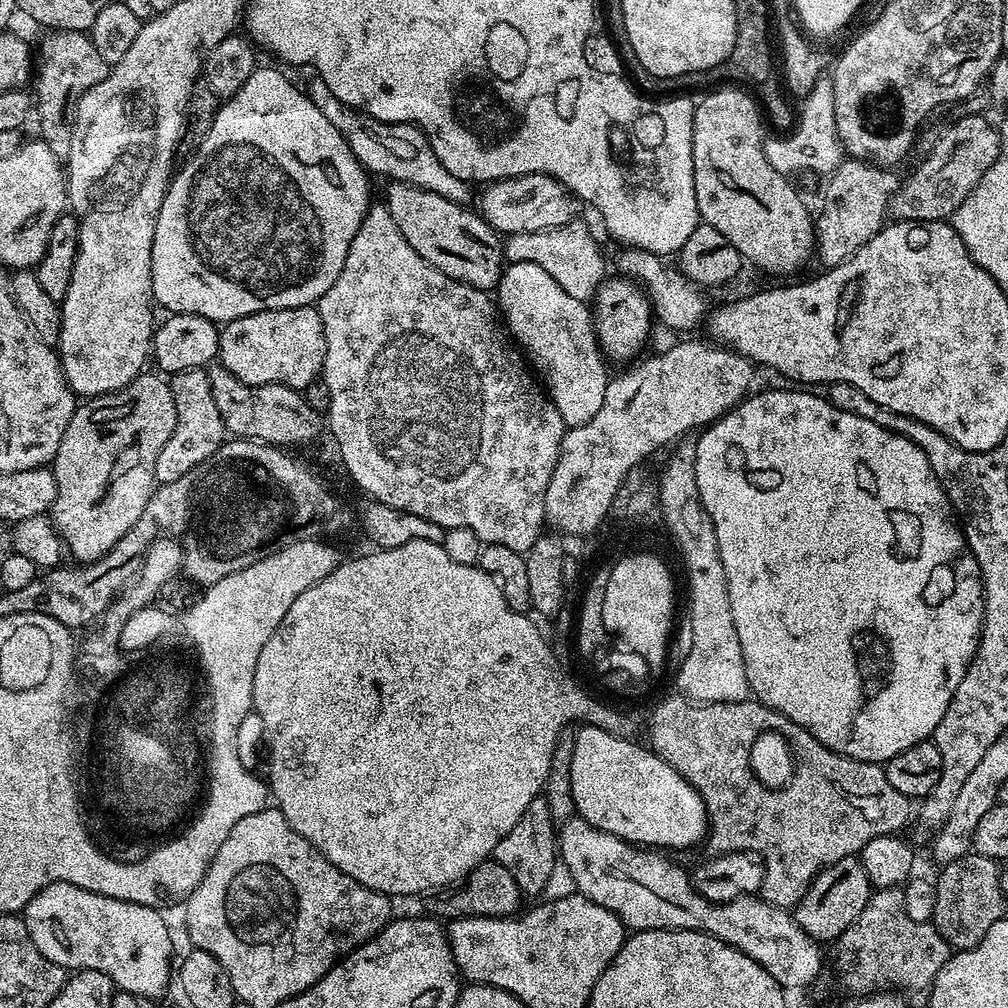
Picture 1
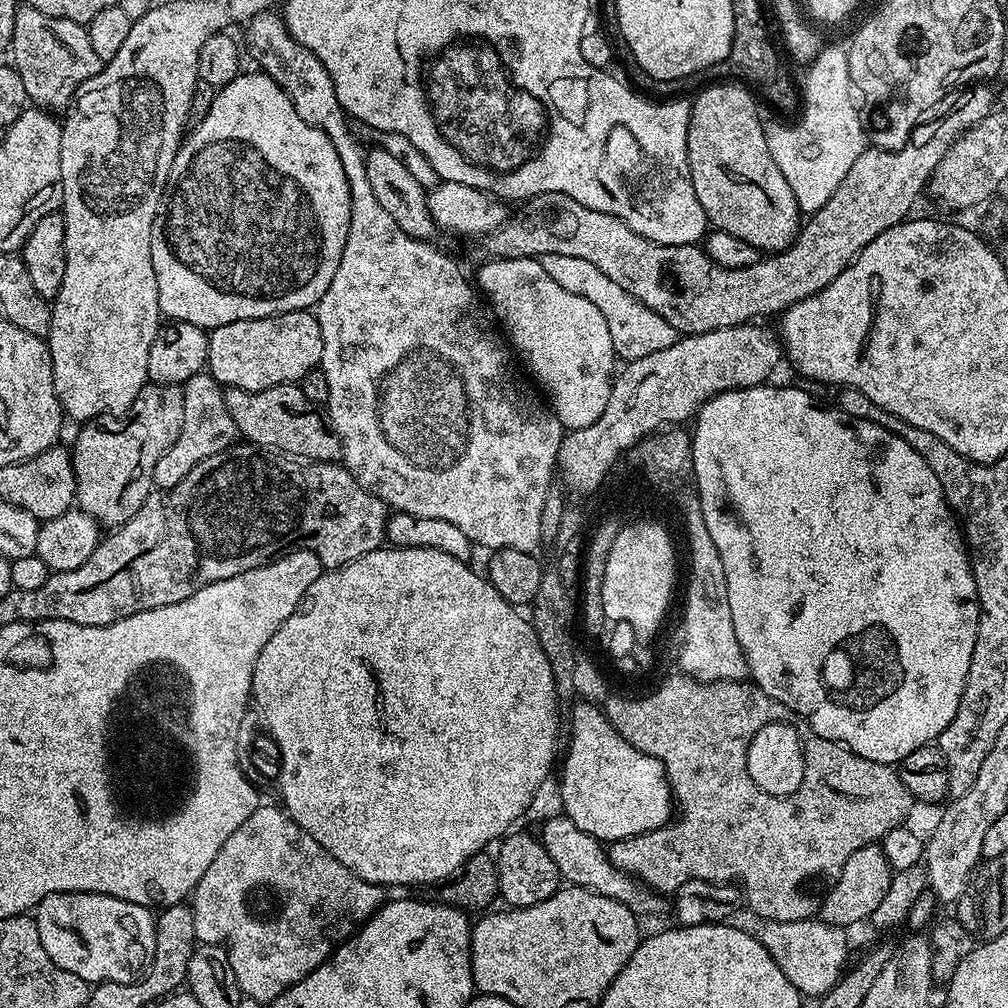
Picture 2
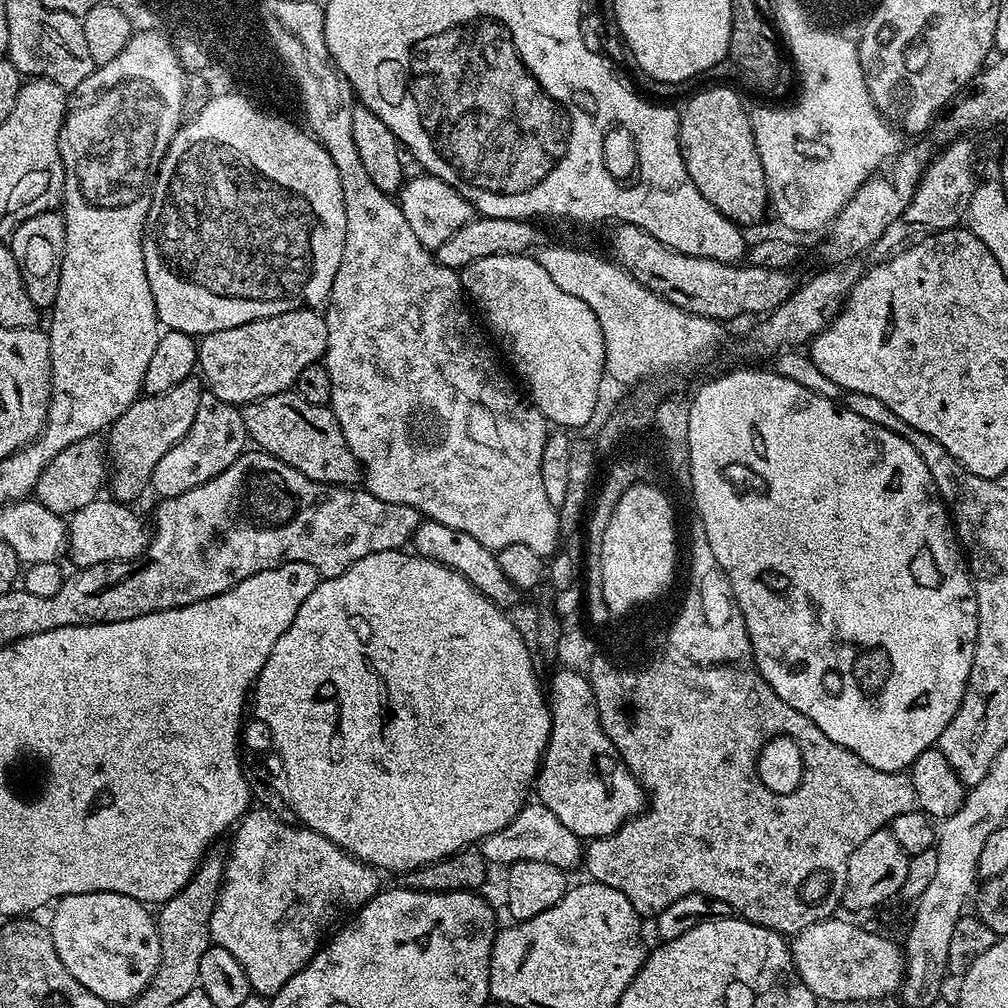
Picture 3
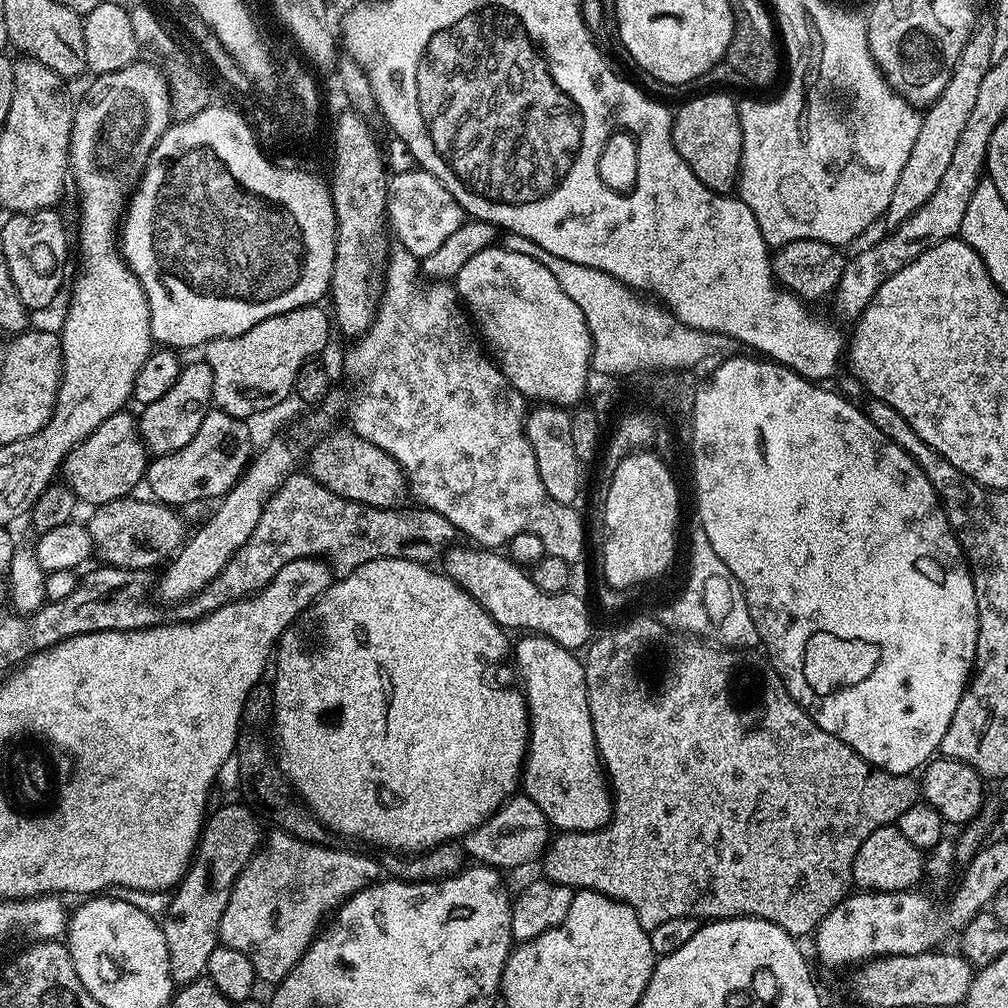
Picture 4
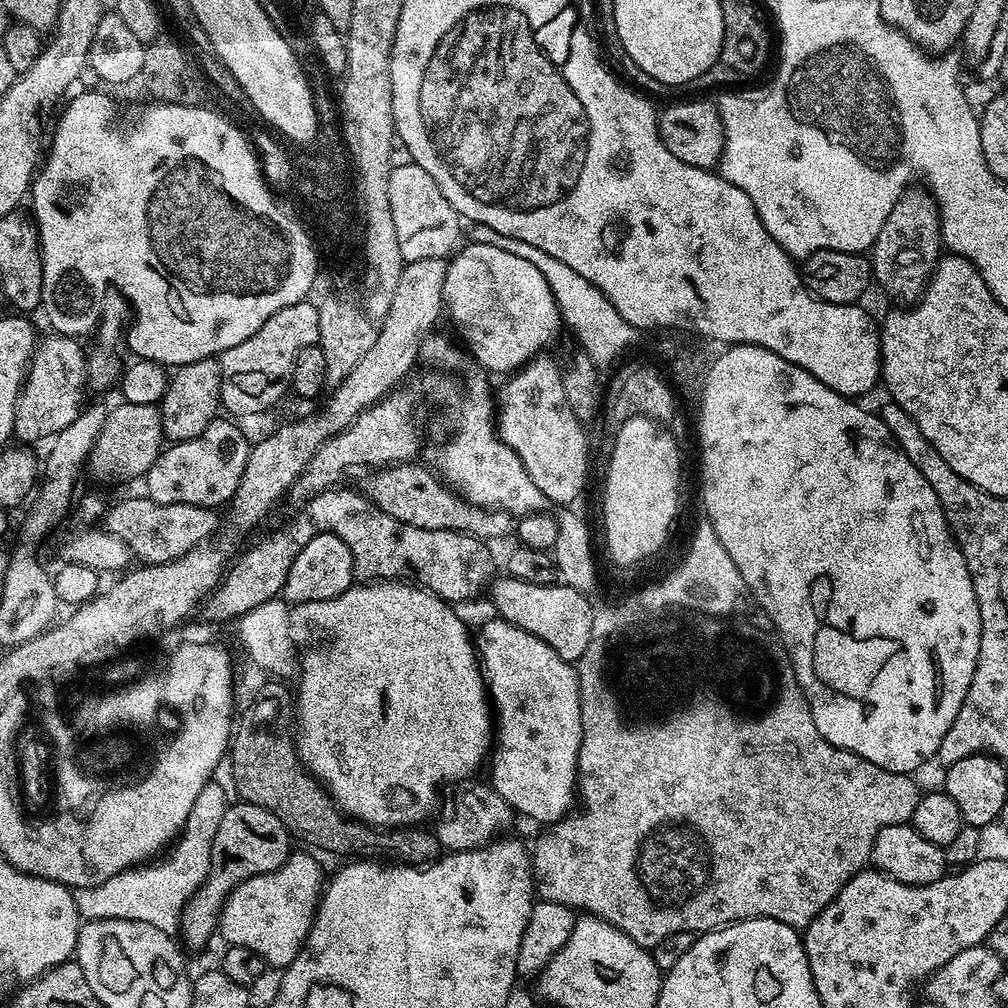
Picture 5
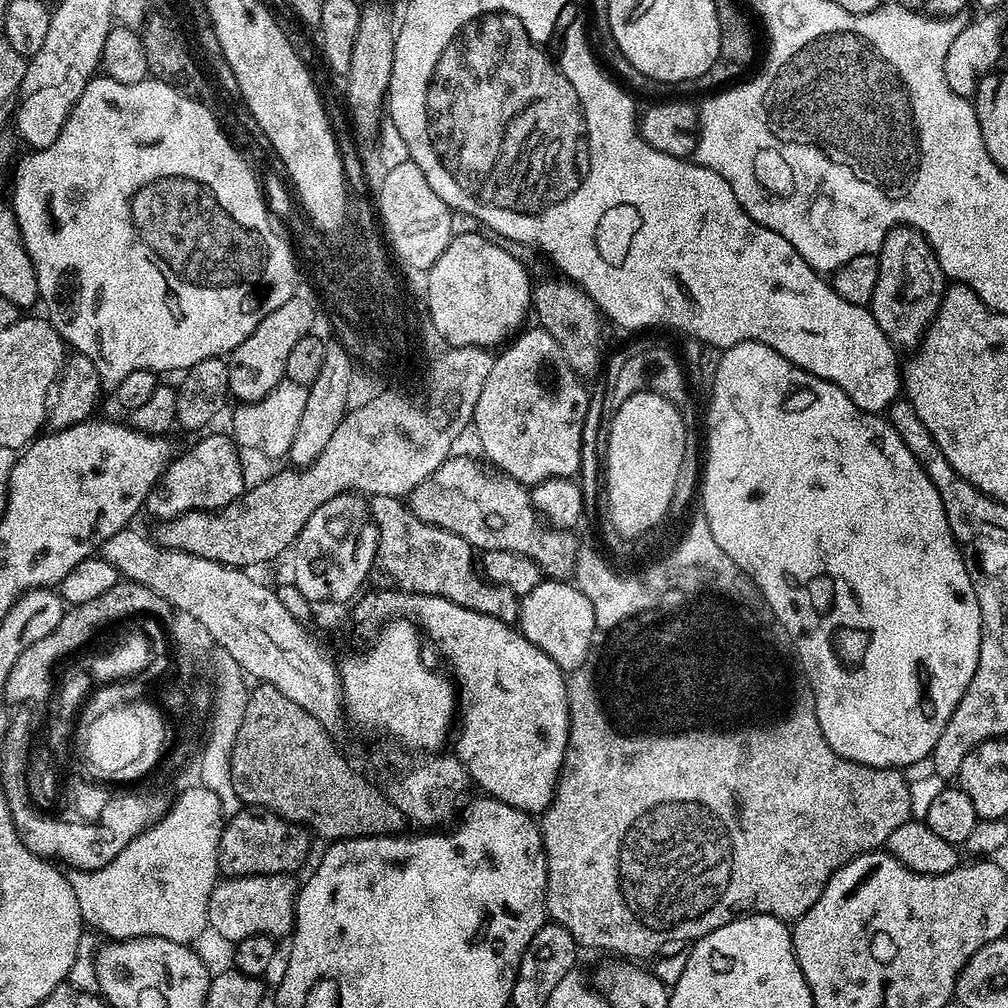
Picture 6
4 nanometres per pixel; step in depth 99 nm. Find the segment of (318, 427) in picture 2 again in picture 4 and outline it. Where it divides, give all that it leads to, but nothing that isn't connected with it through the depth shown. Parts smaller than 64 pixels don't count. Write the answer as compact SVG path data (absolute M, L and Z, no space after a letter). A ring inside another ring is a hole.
M336 426L327 434L319 437L306 456L307 471L326 490L338 494L347 500L353 500L375 508L398 508L409 499L408 479L400 464L386 454L374 442L366 442L351 427Z

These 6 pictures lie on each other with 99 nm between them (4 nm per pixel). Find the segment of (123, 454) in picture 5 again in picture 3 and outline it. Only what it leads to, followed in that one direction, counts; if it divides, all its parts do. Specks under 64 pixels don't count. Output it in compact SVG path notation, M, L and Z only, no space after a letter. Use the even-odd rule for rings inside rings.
M99 435L90 438L82 438L82 442L74 442L74 446L66 446L46 470L36 483L34 493L35 499L39 500L46 510L54 514L68 518L73 512L82 510L82 506L90 506L101 495L100 487L105 487L110 476L110 460L106 455L106 444Z

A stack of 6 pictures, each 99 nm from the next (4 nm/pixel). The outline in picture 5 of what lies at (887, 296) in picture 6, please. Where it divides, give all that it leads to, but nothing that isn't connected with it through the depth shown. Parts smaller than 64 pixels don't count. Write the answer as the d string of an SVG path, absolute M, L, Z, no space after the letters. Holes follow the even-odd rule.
M927 190L903 193L896 201L894 210L890 210L890 218L886 218L882 230L878 230L878 238L870 249L875 283L884 287L886 295L901 300L901 305L915 305L924 293L941 255L940 214L932 193Z

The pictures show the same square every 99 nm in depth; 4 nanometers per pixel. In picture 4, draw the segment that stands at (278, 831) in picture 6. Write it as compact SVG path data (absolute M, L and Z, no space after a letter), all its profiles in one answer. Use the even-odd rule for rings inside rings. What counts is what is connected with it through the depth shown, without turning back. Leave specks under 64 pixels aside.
M239 803L224 804L205 819L194 863L171 893L162 916L164 937L172 953L172 978L180 986L207 973L210 954L218 947L222 914L230 902L234 882L262 848L261 817L247 803Z

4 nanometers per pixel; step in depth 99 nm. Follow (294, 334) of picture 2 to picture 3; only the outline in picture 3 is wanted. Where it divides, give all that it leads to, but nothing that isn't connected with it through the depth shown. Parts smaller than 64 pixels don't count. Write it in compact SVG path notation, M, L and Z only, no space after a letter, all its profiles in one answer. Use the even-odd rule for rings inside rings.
M295 308L293 312L274 314L270 318L246 322L242 326L218 330L203 337L198 344L198 372L207 391L222 398L222 402L237 406L261 400L270 394L289 391L295 385L298 374L302 374L306 366L317 363L328 349L328 322L318 313L310 308Z

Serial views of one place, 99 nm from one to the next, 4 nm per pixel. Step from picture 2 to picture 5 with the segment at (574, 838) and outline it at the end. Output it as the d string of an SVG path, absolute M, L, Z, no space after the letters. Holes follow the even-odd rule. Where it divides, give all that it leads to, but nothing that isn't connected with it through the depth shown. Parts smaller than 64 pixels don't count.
M469 778L467 780L459 781L451 789L452 797L448 800L448 805L443 808L439 813L440 825L434 828L438 842L440 843L441 849L447 850L448 852L465 852L471 848L480 848L483 844L487 844L499 837L512 824L514 819L514 813L512 807L503 800L503 798L495 792L492 788L491 783L485 782L484 784L480 781L480 778Z

